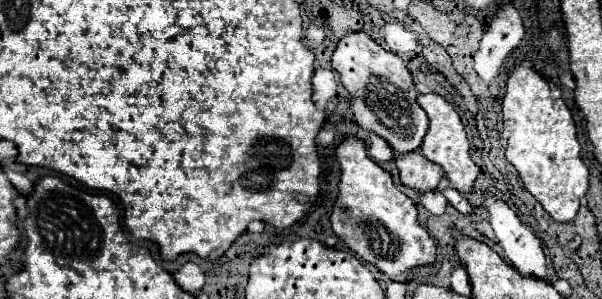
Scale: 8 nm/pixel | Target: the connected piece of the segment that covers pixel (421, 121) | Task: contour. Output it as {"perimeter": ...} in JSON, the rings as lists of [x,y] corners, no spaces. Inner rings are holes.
{"perimeter":[[[363,31],[349,33],[339,41],[333,53],[333,69],[339,73],[343,87],[349,91],[351,111],[361,129],[379,135],[397,153],[411,153],[421,147],[429,129],[429,119],[417,103],[413,77],[399,55],[385,51]]]}

